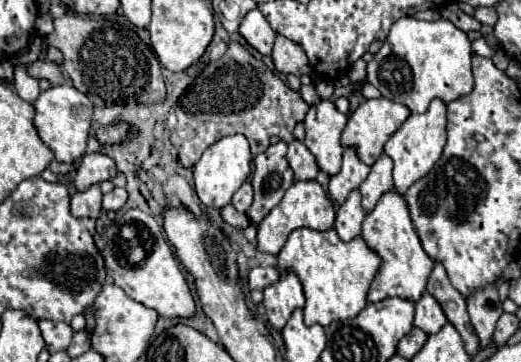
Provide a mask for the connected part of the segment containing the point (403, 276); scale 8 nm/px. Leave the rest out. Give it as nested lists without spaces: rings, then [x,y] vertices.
[[[385,193],[377,201],[375,209],[365,217],[361,237],[367,243],[367,247],[381,257],[381,267],[371,283],[367,299],[371,303],[383,301],[385,297],[403,297],[409,301],[419,301],[419,297],[425,293],[425,285],[427,285],[427,277],[431,275],[433,261],[419,243],[403,195]]]

